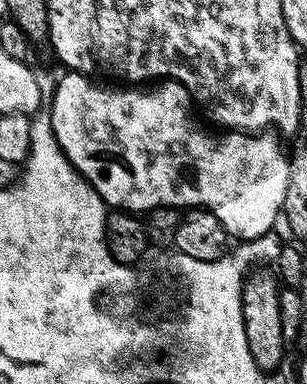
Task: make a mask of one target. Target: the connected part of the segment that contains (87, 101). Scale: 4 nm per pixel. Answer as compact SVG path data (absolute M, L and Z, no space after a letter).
M75 72L65 73L65 78L56 86L56 91L52 94L52 128L58 144L64 150L64 155L70 160L80 175L95 188L98 196L104 201L105 207L119 208L124 212L150 212L156 206L175 206L177 208L203 208L214 212L218 220L227 228L229 235L236 240L255 240L263 238L269 233L268 230L281 217L284 201L286 200L286 184L288 183L288 159L289 155L280 147L279 142L271 138L274 137L268 132L241 132L230 130L227 132L216 132L211 134L208 130L196 126L196 118L192 115L194 103L188 96L188 89L181 82L171 80L161 81L159 84L148 84L143 88L129 88L124 84L108 84L112 86L99 86L99 81L93 80L89 75Z

